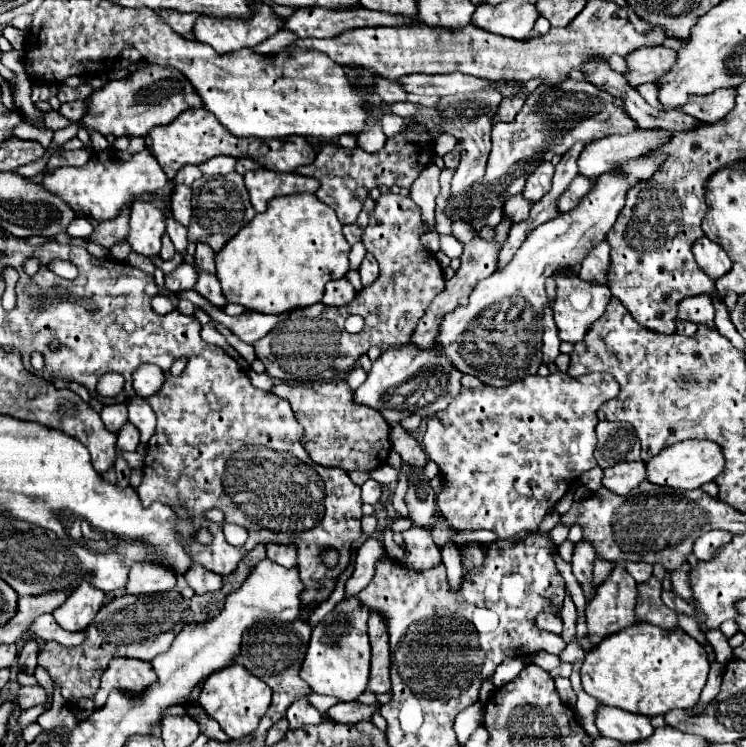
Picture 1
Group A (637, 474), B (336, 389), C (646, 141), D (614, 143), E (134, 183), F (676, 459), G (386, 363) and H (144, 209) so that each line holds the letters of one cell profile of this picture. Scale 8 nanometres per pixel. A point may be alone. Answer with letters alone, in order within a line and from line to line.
A
B
C D
E
F
G
H

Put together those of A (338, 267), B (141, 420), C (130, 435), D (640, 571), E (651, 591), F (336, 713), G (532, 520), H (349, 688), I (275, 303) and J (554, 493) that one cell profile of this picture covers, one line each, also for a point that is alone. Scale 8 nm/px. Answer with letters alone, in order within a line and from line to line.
A I
B
C
D
E
F
G J
H

